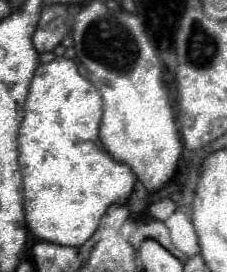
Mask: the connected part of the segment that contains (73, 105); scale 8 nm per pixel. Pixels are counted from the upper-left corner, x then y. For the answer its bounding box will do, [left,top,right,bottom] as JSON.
[18,57,136,247]

